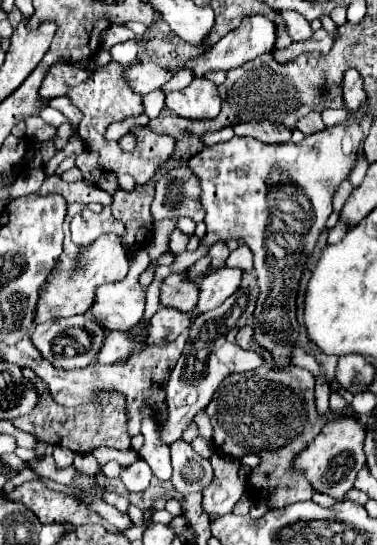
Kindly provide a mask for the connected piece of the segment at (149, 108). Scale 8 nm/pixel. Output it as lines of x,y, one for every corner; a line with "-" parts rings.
156,89
148,95
144,95
144,113
150,119
156,119
160,111
165,107
165,93
161,89

